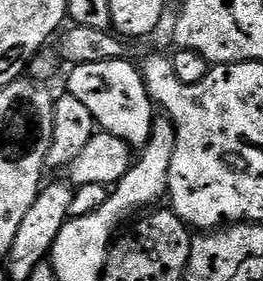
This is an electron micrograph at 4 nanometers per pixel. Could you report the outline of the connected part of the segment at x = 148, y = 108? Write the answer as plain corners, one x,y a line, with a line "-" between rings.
131,60
107,61
106,63
86,63
75,66
68,77
67,92
74,99
82,99
86,107
90,107
90,115
94,115
97,126
103,132
110,135
118,135
128,145
133,147
143,147
150,139
152,130
152,118
154,116
154,102
149,95
148,89
144,85
144,75
139,68
132,66

